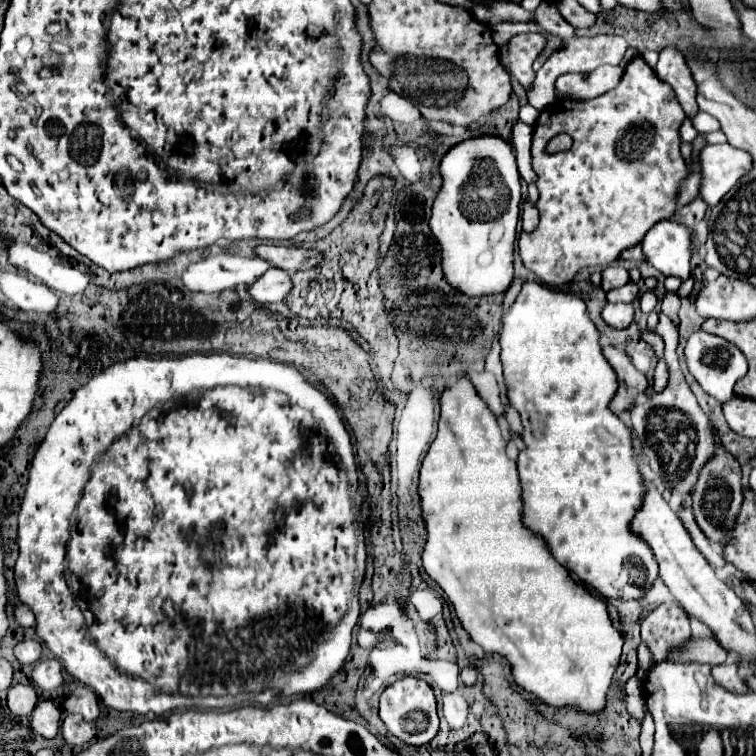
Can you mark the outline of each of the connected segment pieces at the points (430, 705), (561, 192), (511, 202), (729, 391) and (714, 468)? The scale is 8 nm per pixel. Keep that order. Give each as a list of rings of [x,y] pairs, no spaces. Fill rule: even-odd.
[[[406,676],[394,682],[380,696],[380,718],[394,736],[398,736],[410,746],[422,746],[430,742],[438,732],[436,696],[434,696],[432,686],[426,680],[414,678],[414,676]]]
[[[638,56],[634,58],[620,84],[594,100],[558,100],[540,112],[532,134],[532,160],[538,176],[540,224],[532,232],[522,232],[518,254],[524,266],[550,286],[562,286],[588,266],[608,266],[620,258],[622,250],[640,244],[646,232],[660,220],[674,214],[680,182],[688,176],[686,162],[680,154],[680,126],[686,114],[676,100],[674,90],[662,82],[656,72]],[[560,132],[568,132],[574,140],[572,148],[558,154],[544,154],[548,140]]]
[[[478,136],[464,140],[448,150],[440,164],[442,172],[442,190],[438,192],[432,208],[430,228],[442,246],[442,270],[446,280],[456,290],[462,290],[468,296],[484,296],[504,292],[514,274],[514,240],[516,240],[516,224],[520,212],[520,174],[516,166],[516,156],[512,146],[496,136]]]
[[[696,330],[688,338],[684,354],[686,354],[686,364],[688,364],[690,374],[698,380],[698,384],[708,394],[718,398],[720,402],[728,402],[734,396],[734,384],[742,376],[746,376],[746,372],[748,372],[748,362],[744,358],[744,354],[738,350],[738,346],[734,346],[732,342],[728,342],[728,340],[720,338],[720,336],[708,334],[704,330]]]
[[[716,444],[712,458],[698,472],[698,482],[692,490],[692,510],[696,514],[696,522],[708,540],[716,544],[726,542],[728,530],[734,526],[736,514],[742,504],[742,484],[740,484],[740,464],[738,460],[722,446]]]

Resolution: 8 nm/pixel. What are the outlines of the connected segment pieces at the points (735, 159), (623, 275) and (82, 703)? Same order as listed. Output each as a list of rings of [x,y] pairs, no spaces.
[[[730,144],[706,146],[700,154],[700,198],[706,200],[708,206],[716,206],[738,182],[738,178],[750,172],[750,166],[752,158],[744,150],[738,150]]]
[[[616,264],[616,266],[608,266],[608,268],[604,268],[604,272],[602,272],[602,290],[612,290],[612,288],[616,288],[616,286],[624,286],[624,284],[628,284],[630,282],[630,274],[628,274],[628,270],[624,268],[624,266],[620,266],[620,264]]]
[[[78,686],[74,688],[66,702],[64,702],[64,708],[66,712],[70,714],[82,714],[86,718],[86,722],[92,722],[98,718],[100,714],[100,708],[98,708],[98,696],[88,688],[88,686]]]

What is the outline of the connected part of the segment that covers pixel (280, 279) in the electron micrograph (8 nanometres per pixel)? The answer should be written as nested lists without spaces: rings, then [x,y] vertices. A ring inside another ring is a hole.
[[[270,268],[254,284],[250,284],[248,290],[256,302],[268,304],[268,302],[284,302],[284,298],[292,290],[292,286],[294,286],[292,278],[286,270]]]

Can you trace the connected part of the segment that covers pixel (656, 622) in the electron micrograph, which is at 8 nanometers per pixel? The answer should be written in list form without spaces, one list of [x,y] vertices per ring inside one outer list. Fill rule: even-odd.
[[[664,602],[664,604],[660,604],[642,622],[642,640],[646,642],[646,646],[650,648],[650,654],[652,654],[650,666],[656,666],[658,662],[668,662],[670,650],[676,648],[676,646],[680,646],[680,644],[684,644],[690,636],[692,636],[692,632],[690,632],[688,614],[676,602]]]

